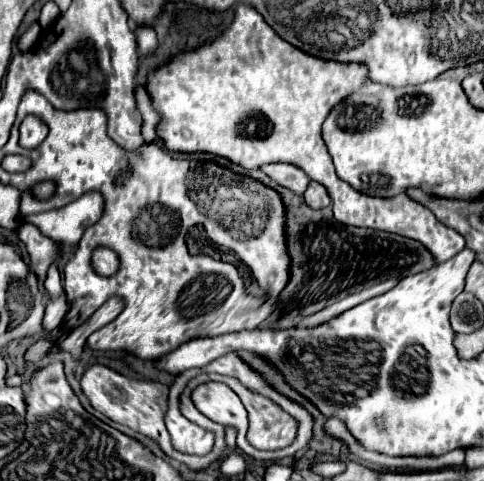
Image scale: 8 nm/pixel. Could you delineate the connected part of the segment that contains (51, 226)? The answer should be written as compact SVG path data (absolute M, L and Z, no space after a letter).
M86 193L62 209L30 215L28 221L34 223L58 247L70 249L80 241L84 229L100 219L102 207L104 199L98 193Z

